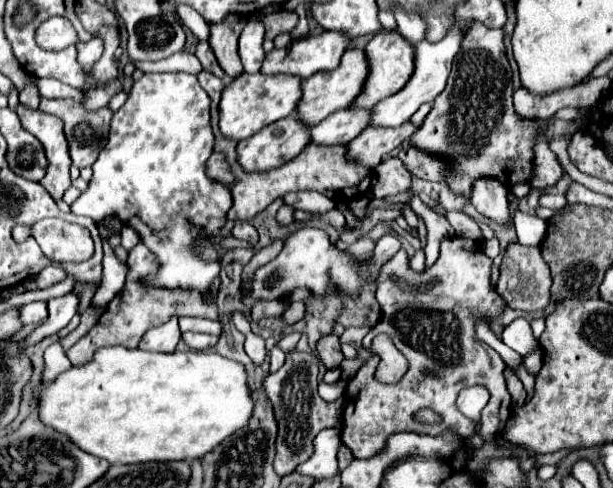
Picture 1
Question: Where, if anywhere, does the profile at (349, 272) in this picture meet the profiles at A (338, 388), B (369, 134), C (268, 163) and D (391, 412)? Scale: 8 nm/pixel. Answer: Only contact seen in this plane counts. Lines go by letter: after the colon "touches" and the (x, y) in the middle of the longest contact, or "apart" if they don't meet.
A: apart
B: apart
C: apart
D: touches (385, 263)

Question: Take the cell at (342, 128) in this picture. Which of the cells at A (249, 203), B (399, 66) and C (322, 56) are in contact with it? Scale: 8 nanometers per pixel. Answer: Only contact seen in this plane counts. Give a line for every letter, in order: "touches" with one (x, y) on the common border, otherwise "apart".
A: touches (327, 145)
B: touches (359, 108)
C: apart

